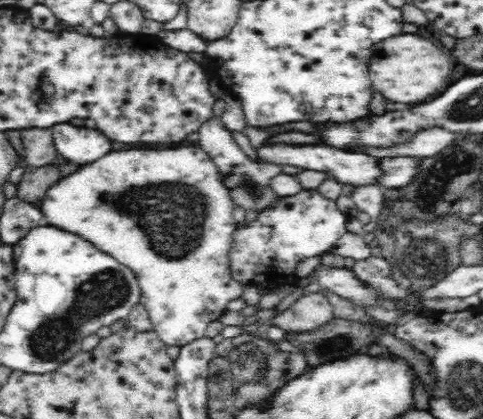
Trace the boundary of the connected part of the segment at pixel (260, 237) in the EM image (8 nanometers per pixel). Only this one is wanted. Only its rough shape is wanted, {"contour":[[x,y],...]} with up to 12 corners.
{"contour":[[318,189],[237,225],[234,280],[265,293],[329,252],[349,216]]}

